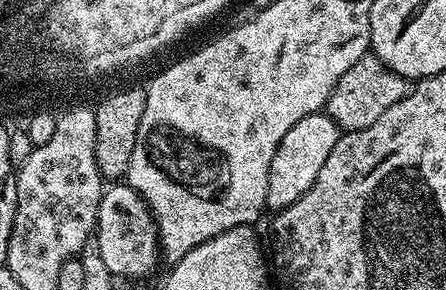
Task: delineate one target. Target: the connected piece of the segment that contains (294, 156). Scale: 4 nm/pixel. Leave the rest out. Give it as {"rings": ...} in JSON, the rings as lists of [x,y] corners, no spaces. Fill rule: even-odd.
{"rings":[[[327,112],[302,116],[286,136],[282,136],[282,144],[278,144],[278,152],[274,152],[274,160],[270,160],[270,180],[266,184],[265,207],[269,211],[279,212],[286,209],[294,200],[298,200],[318,180],[318,172],[322,172],[322,164],[326,164],[326,156],[334,152],[334,144],[338,144],[342,131],[336,121]]]}

